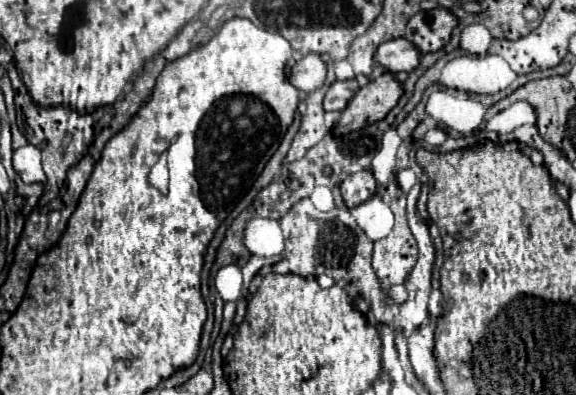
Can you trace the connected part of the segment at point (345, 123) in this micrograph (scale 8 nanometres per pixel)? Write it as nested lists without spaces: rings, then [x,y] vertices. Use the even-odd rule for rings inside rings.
[[[389,72],[377,80],[371,80],[349,100],[347,108],[341,112],[339,120],[333,126],[333,136],[343,136],[377,120],[383,120],[387,112],[397,104],[401,94],[403,86]]]

